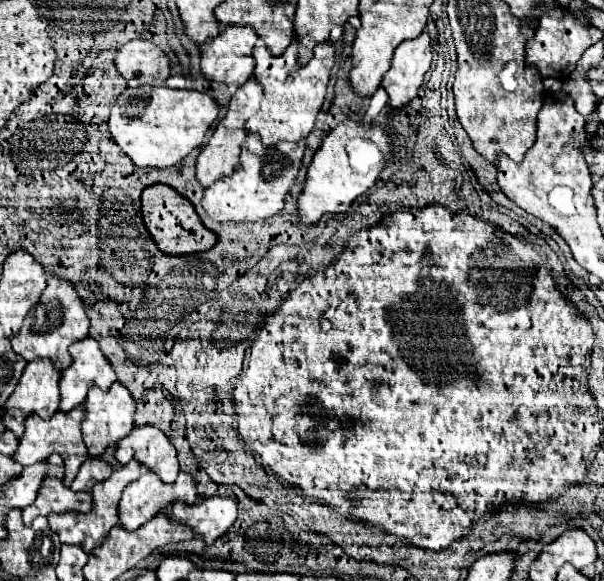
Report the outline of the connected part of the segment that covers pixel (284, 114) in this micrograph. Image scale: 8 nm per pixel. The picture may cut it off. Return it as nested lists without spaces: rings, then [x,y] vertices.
[[[327,40],[325,44],[315,46],[313,58],[305,66],[299,64],[297,50],[299,50],[299,44],[295,42],[291,42],[281,56],[273,56],[263,42],[257,42],[253,50],[255,76],[265,90],[265,98],[257,114],[245,122],[245,130],[259,132],[265,146],[273,146],[279,140],[297,142],[303,136],[309,136],[315,124],[315,118],[325,102],[327,84],[331,78],[331,70],[335,66],[335,44]]]

